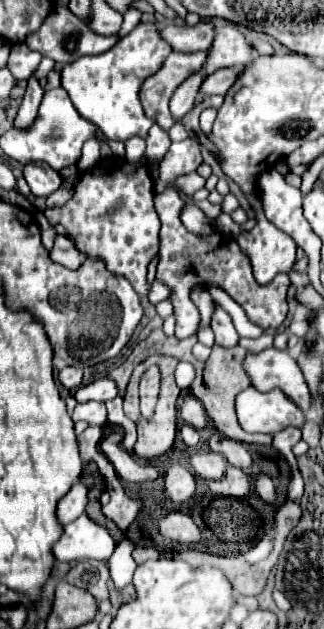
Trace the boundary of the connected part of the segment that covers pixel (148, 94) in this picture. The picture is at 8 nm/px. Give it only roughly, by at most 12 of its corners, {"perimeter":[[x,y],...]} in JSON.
{"perimeter":[[207,50],[173,52],[141,88],[145,116],[165,132],[175,124],[169,98],[201,70]]}

